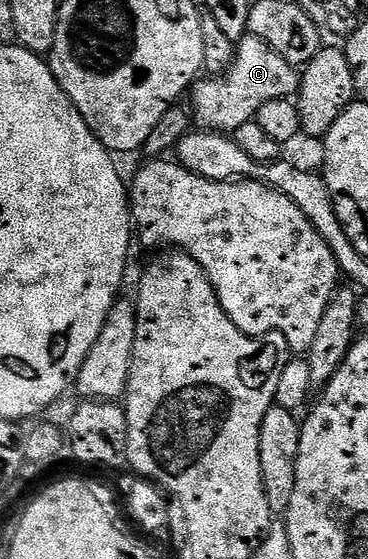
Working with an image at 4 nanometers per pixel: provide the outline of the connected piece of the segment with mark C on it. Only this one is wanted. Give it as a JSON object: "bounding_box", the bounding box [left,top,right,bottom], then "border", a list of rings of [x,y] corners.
{"bounding_box":[190,36,300,135],"border":[[[244,36],[235,47],[235,58],[232,66],[223,76],[208,76],[197,81],[191,87],[192,110],[190,118],[196,122],[201,131],[215,132],[217,135],[231,135],[233,132],[243,130],[255,119],[258,108],[270,100],[272,94],[281,98],[288,98],[284,90],[292,86],[292,82],[300,82],[300,74],[292,78],[292,73],[297,70],[288,59],[281,54],[276,54],[260,38]]]}

